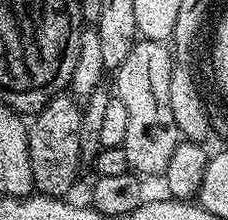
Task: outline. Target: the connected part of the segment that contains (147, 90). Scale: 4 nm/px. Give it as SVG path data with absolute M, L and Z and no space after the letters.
M138 39L127 58L115 69L116 99L127 106L127 138L124 142L130 169L142 178L164 177L171 163L171 154L183 137L171 114L170 83L175 70L174 55L168 43L160 40Z

